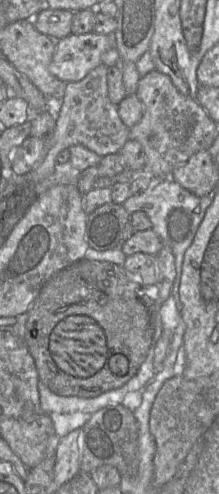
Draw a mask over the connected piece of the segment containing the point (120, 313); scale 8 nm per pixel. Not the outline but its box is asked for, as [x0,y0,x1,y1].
[24,258,159,398]

